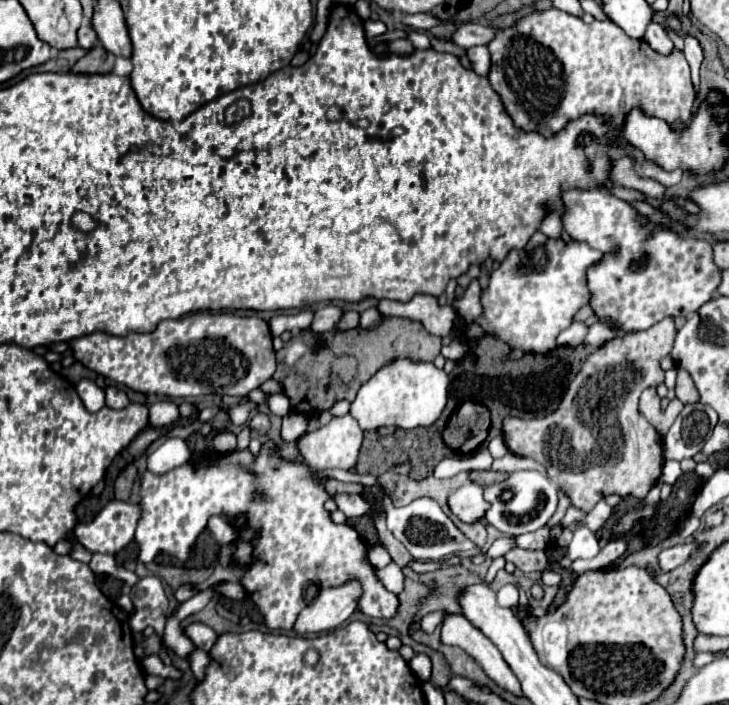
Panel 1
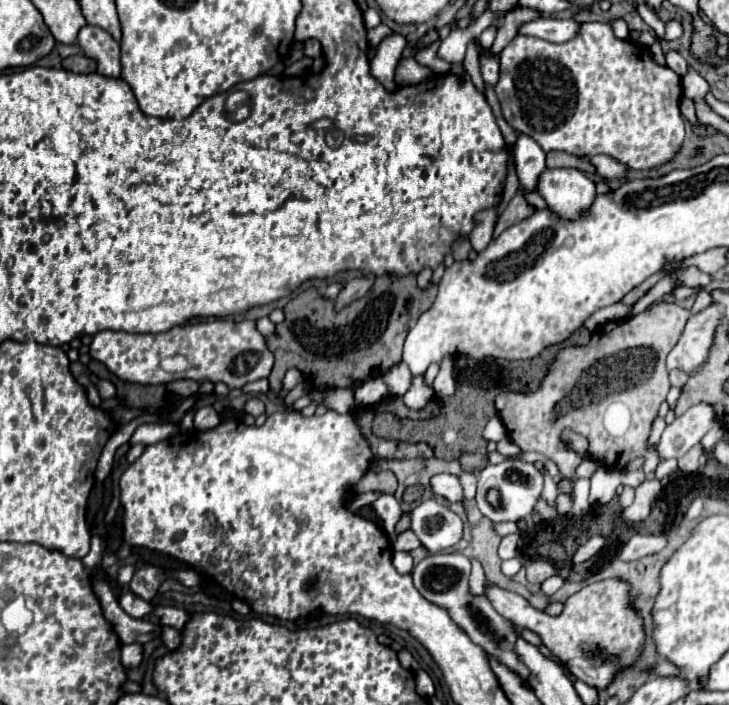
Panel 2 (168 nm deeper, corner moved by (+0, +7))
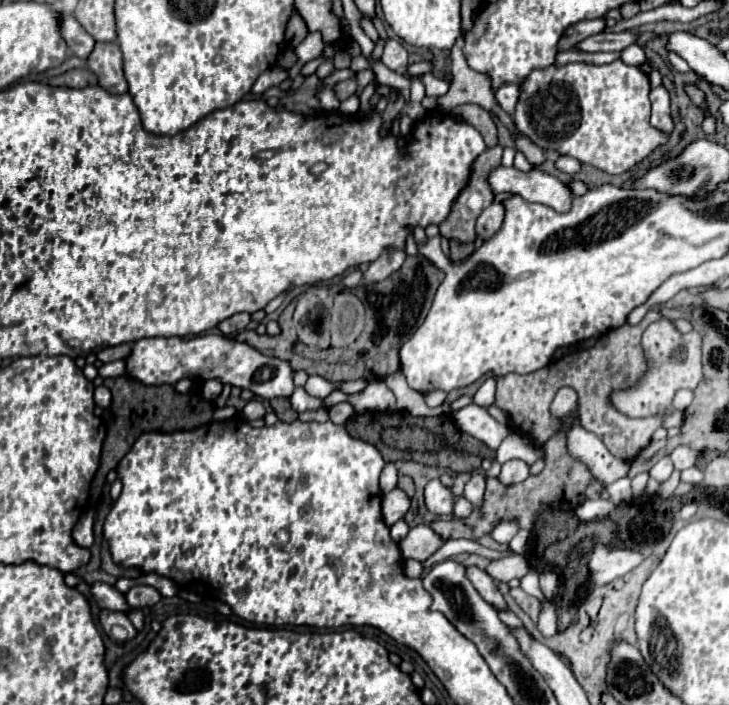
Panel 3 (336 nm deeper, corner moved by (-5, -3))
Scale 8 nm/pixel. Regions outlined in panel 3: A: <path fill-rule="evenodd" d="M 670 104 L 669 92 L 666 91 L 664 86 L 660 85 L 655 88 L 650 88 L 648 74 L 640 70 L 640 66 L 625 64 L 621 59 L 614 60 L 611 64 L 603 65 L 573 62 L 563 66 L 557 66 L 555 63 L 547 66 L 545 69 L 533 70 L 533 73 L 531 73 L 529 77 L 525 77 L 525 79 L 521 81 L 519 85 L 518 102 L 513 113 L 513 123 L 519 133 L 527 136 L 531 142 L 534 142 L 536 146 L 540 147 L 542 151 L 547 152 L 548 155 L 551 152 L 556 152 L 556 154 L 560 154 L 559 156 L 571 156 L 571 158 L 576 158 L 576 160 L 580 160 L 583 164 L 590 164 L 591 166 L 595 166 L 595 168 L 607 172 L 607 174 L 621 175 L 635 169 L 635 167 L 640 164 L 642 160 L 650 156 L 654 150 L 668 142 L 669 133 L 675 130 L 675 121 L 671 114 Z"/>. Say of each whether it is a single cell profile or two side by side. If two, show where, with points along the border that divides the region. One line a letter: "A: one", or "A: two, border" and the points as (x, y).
A: two, border (651, 88), (648, 94), (650, 102), (649, 121), (655, 127), (668, 133)

